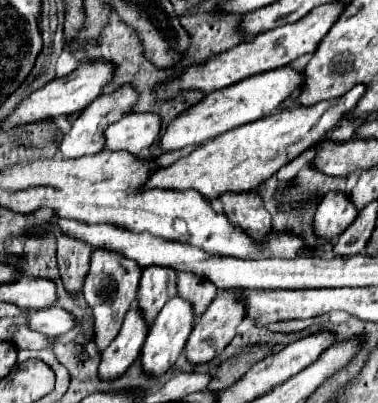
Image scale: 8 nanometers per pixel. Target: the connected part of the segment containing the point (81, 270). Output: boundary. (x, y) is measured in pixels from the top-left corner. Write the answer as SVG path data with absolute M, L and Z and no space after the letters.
M57 227L53 229L57 237L57 261L59 261L59 273L61 281L67 289L67 293L77 295L83 289L83 281L89 273L89 261L93 247L85 245L79 239L65 237Z

